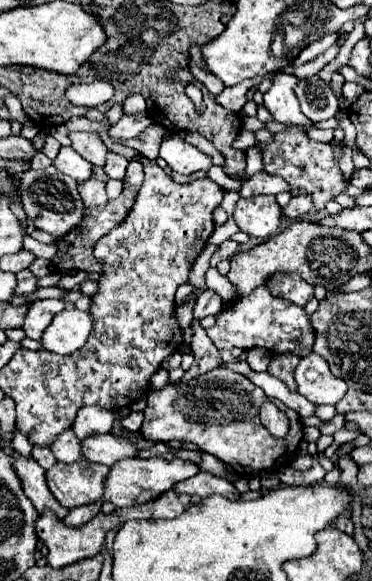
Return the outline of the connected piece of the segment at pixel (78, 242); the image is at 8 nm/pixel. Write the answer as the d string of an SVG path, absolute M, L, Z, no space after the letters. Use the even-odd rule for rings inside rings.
M130 160L126 178L124 178L124 192L120 194L120 198L110 200L106 206L100 208L88 208L86 210L86 218L80 224L78 230L68 232L66 236L58 238L58 254L54 258L54 264L58 266L58 270L86 270L86 272L102 272L102 264L100 260L96 260L94 256L94 246L96 242L108 234L112 228L116 228L120 222L124 222L124 216L128 216L128 212L132 210L132 204L136 202L136 192L140 190L140 184L144 182L144 166L138 160Z

